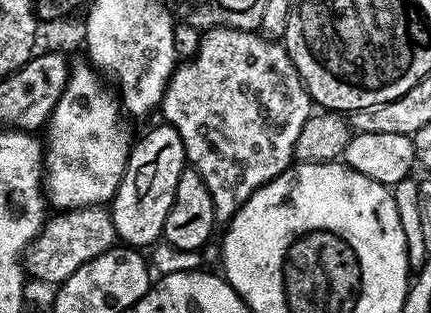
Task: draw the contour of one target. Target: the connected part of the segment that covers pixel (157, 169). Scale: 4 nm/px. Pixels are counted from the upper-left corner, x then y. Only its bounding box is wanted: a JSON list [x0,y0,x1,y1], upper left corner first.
[109,124,187,247]

